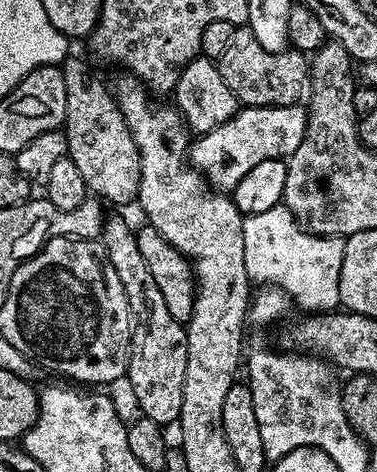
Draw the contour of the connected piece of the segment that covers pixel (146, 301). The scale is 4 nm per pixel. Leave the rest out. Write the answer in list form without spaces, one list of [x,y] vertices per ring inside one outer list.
[[[107,217],[102,224],[100,235],[102,247],[106,250],[112,268],[116,268],[116,276],[120,276],[120,284],[124,284],[124,292],[128,296],[132,329],[130,332],[130,363],[126,365],[125,377],[130,378],[130,390],[138,401],[141,417],[156,420],[163,428],[177,423],[180,408],[184,400],[184,372],[188,368],[188,344],[186,328],[176,321],[172,312],[168,312],[168,304],[164,304],[164,295],[156,288],[156,280],[152,280],[152,272],[148,272],[148,264],[144,264],[144,256],[140,256],[137,233],[122,218]]]

